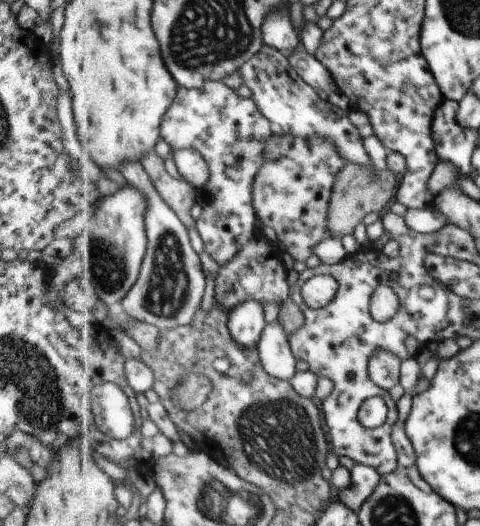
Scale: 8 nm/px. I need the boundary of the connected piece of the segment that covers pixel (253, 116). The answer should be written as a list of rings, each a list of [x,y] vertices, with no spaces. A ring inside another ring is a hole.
[[[208,81],[201,89],[179,87],[176,100],[165,114],[161,128],[162,139],[173,151],[184,150],[187,146],[199,150],[208,161],[211,179],[205,187],[209,203],[204,207],[196,225],[205,242],[207,253],[219,265],[228,264],[251,240],[256,237],[256,206],[253,205],[253,184],[264,164],[267,141],[276,132],[272,121],[261,113],[253,98],[240,97],[235,86],[227,87],[228,81]]]

